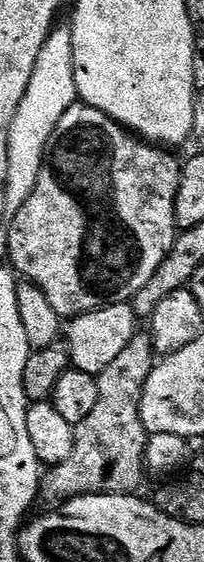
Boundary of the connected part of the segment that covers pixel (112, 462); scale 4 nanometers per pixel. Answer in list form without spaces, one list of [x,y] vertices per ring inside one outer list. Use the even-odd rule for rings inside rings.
[[[136,333],[127,347],[98,375],[100,398],[92,413],[74,428],[74,444],[68,461],[57,463],[45,472],[40,495],[50,505],[75,499],[81,495],[129,495],[137,492],[146,469],[146,441],[148,432],[140,405],[144,385],[154,371],[156,352],[149,334]],[[55,502],[55,503],[54,503]]]

